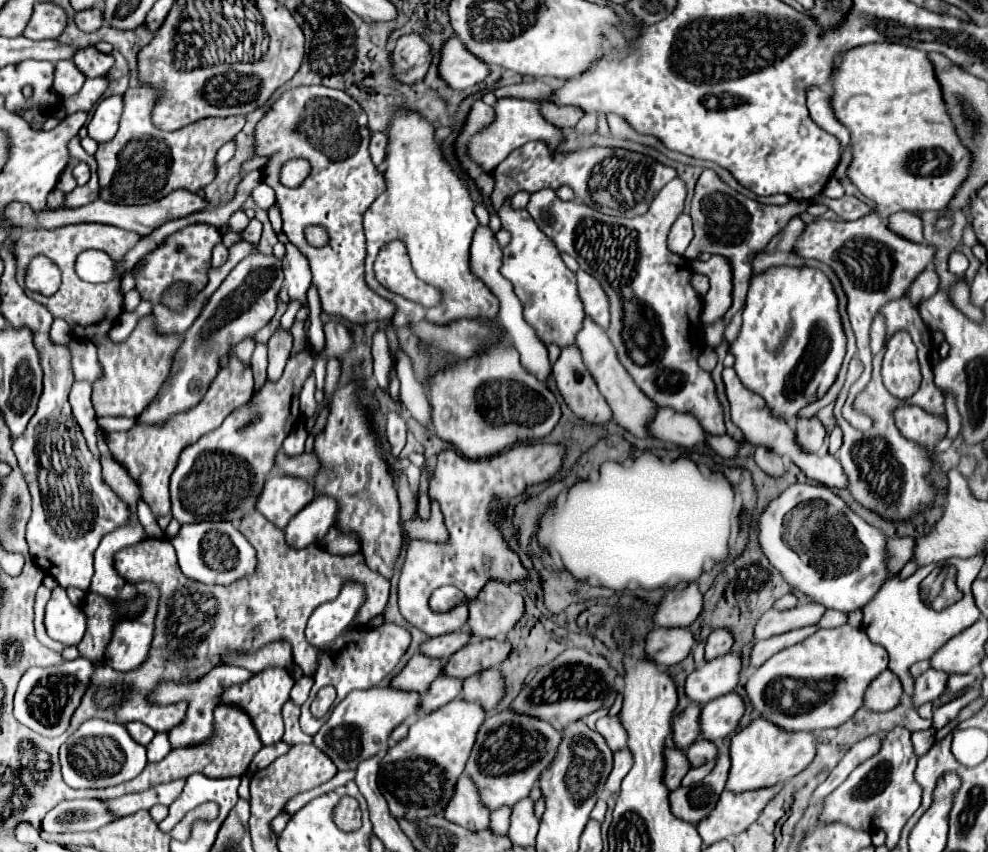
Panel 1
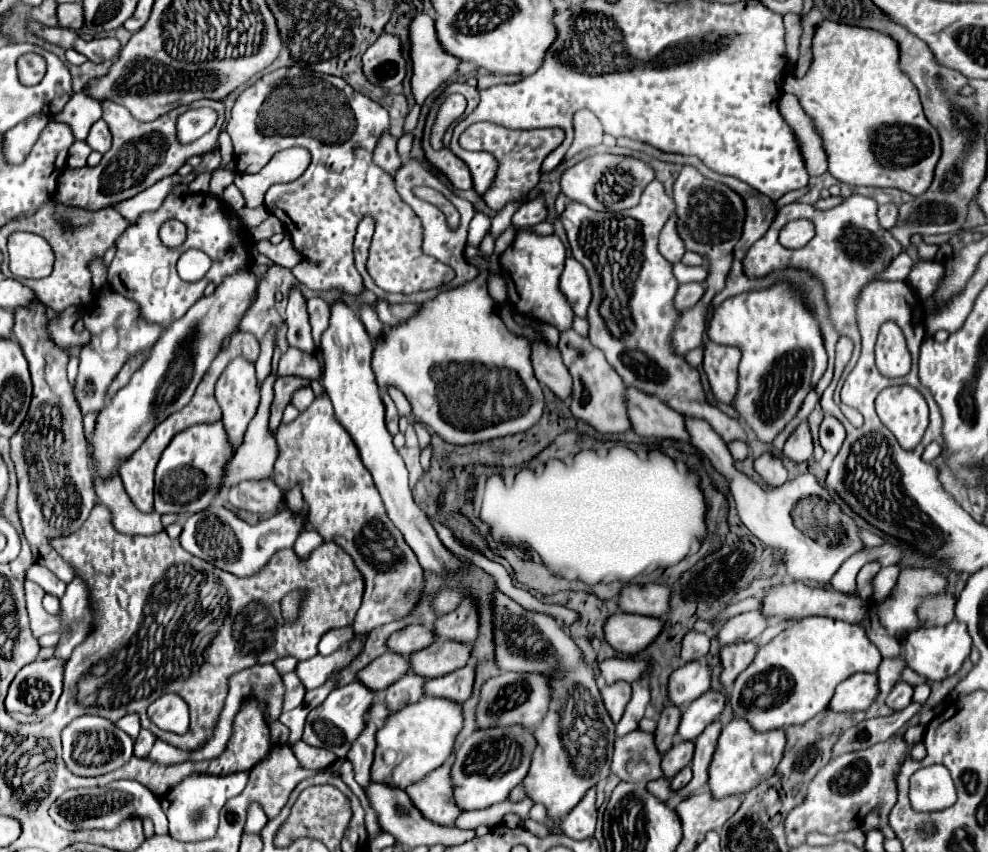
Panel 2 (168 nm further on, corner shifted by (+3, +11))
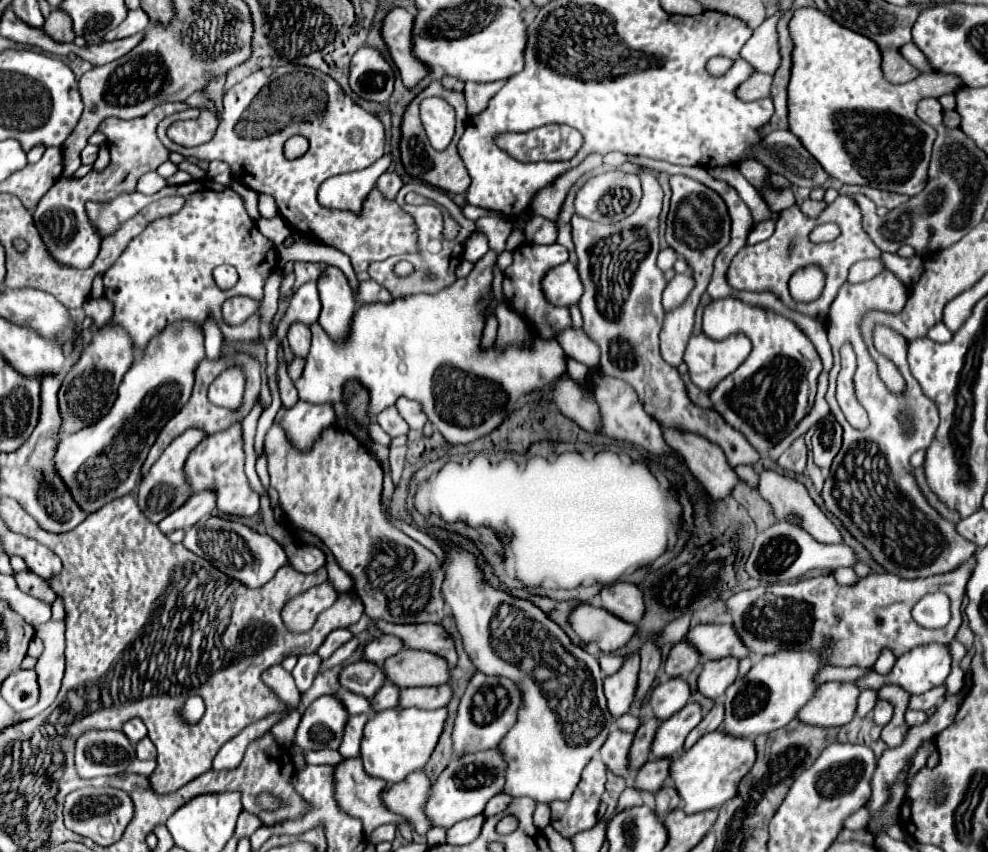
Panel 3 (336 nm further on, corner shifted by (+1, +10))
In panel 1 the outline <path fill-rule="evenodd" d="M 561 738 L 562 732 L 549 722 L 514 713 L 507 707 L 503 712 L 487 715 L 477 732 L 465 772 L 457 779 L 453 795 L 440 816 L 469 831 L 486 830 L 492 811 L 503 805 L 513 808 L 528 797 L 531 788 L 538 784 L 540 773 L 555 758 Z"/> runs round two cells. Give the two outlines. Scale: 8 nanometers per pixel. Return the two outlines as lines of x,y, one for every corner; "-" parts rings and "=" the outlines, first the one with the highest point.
507,707
503,712
487,715
477,732
464,772
473,781
481,805
491,811
503,805
513,808
528,797
531,788
538,784
540,773
555,758
561,738
562,732
549,722
514,713
=
461,774
440,816
469,831
481,832
488,828
491,813
490,809
481,805
480,795
471,778

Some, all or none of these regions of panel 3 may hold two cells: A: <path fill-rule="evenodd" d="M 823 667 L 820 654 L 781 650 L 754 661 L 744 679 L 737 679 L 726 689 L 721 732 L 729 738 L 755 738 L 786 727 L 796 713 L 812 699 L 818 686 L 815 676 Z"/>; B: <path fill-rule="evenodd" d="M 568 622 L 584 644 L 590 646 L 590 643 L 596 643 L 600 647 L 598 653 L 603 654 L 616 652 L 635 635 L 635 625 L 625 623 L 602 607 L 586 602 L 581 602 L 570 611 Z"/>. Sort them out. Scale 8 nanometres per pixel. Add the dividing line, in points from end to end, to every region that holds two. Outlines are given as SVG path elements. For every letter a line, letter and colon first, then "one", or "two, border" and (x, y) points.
A: one
B: one

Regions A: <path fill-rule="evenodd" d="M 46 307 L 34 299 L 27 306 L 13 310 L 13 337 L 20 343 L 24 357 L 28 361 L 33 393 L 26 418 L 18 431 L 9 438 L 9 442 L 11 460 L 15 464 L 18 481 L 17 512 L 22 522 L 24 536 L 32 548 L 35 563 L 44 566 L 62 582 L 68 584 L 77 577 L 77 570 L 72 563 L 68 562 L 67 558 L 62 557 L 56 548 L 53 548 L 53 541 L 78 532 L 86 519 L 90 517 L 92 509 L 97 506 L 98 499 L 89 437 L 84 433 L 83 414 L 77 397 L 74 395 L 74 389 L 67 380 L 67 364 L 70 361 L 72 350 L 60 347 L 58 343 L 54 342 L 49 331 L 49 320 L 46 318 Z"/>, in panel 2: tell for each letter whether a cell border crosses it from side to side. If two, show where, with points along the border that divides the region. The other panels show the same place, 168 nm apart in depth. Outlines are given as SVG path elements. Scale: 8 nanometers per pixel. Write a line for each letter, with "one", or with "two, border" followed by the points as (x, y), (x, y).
A: one

